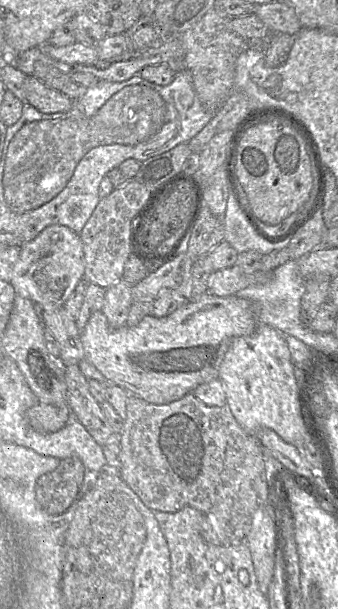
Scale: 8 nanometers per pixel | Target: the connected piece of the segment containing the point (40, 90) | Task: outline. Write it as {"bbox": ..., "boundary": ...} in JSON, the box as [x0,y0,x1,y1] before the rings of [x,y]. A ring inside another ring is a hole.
{"bbox":[25,77,73,114],"boundary":[[[34,77],[25,79],[25,89],[25,103],[43,114],[67,112],[73,105],[73,101],[64,94],[47,87]]]}

